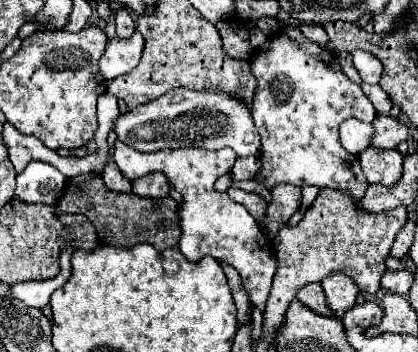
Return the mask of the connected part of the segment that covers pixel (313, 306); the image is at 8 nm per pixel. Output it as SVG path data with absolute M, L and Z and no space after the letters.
M307 283L305 287L301 287L297 291L297 299L301 303L305 303L311 311L315 311L319 315L333 317L333 313L329 311L329 307L325 303L325 295L323 295L323 289L321 289L321 283Z

